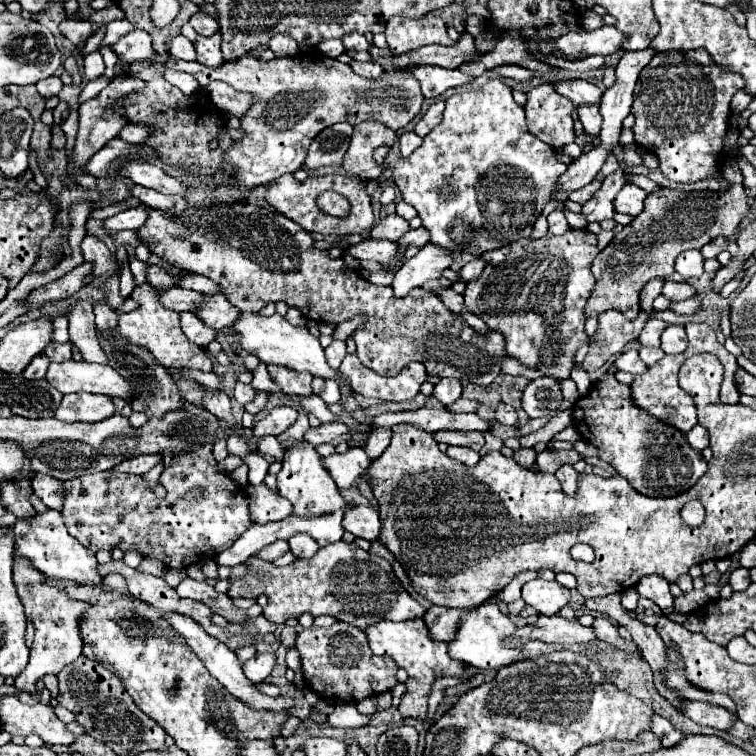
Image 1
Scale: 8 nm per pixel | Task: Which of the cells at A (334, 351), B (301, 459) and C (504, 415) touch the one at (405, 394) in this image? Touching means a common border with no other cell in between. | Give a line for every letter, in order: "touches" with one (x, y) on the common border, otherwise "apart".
A: touches (341, 361)
B: apart
C: apart

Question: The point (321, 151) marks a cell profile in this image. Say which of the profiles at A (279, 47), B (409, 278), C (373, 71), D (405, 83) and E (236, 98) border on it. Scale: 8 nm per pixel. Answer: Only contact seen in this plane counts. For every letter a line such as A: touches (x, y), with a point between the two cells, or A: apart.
A: apart
B: apart
C: apart
D: touches (321, 131)
E: apart

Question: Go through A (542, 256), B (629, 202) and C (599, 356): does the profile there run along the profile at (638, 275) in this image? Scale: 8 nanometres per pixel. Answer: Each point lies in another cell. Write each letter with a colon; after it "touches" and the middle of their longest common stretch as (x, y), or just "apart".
A: touches (593, 285)
B: touches (643, 206)
C: touches (621, 312)

